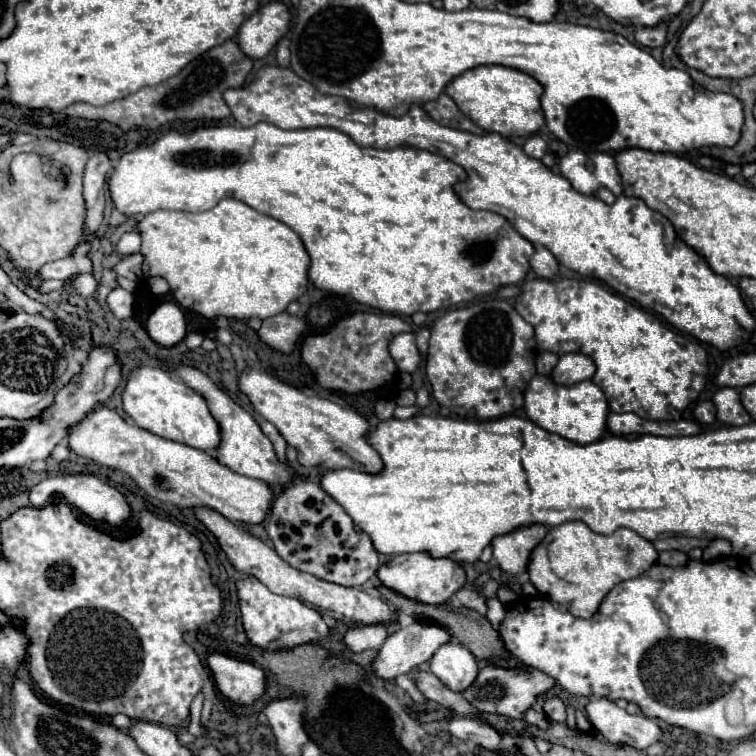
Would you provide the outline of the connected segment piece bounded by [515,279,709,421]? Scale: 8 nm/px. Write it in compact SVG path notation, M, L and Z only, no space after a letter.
M529 279L523 285L523 293L517 297L515 309L533 325L535 341L541 351L553 351L557 355L573 351L589 355L595 361L597 373L593 381L603 389L613 413L635 413L653 421L679 421L683 411L695 405L707 383L707 353L695 339L661 323L653 313L591 279Z

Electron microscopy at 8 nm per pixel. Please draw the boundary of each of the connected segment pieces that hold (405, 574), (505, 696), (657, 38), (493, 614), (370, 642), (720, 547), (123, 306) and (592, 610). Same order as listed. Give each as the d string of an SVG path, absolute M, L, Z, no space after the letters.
M409 553L409 555L395 555L377 571L381 583L409 599L441 605L451 595L455 595L465 585L465 571L463 567L447 557L431 557L429 553Z
M487 665L485 669L479 671L475 683L463 691L463 697L479 711L499 713L499 715L505 715L511 719L523 719L525 711L535 705L537 697L547 693L553 687L555 687L555 679L539 669L533 669L533 667L505 669L505 667L497 667L497 665Z
M659 23L655 27L643 27L643 29L635 29L635 39L653 49L653 47L663 47L667 42L667 25L666 23Z
M493 597L493 599L487 599L487 615L485 615L485 617L489 619L489 623L491 623L493 627L497 627L497 625L503 621L505 609L503 609L501 603L497 603L495 597Z
M369 625L369 627L357 627L349 629L345 635L345 643L351 651L365 651L373 649L379 651L387 639L385 625Z
M713 539L709 541L709 545L703 549L703 559L711 561L715 557L729 557L733 551L731 543L727 539Z
M117 287L107 295L107 307L115 315L115 319L119 319L119 321L133 315L133 299L131 299L131 295L125 295L125 293L117 295Z
M567 521L551 527L547 537L531 553L527 567L531 583L549 601L563 605L569 613L589 619L597 613L603 597L621 581L639 577L659 559L651 541L639 537L631 529L617 529L611 535L593 533L583 521Z

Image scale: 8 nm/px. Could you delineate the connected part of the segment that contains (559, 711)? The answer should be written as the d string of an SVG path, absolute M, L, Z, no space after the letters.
M549 697L549 699L545 701L543 709L545 709L549 721L553 721L553 723L565 723L565 719L567 719L567 709L565 709L565 705L563 705L561 699Z

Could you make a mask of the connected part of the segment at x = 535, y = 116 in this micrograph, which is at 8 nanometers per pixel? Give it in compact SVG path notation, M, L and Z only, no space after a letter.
M481 65L465 71L461 77L455 77L445 91L455 99L457 107L485 131L499 133L503 137L529 137L545 125L541 109L543 85L523 71L503 65Z

